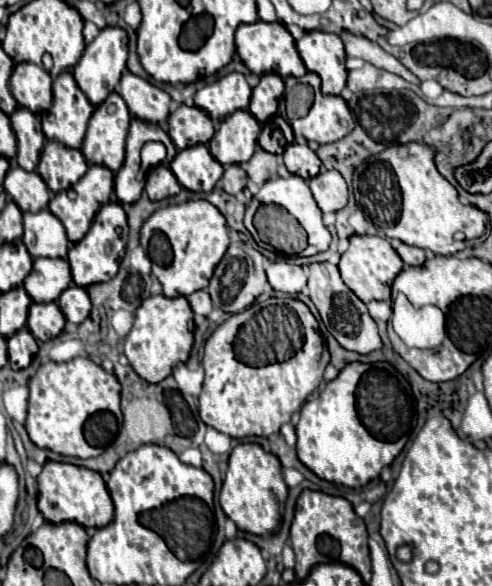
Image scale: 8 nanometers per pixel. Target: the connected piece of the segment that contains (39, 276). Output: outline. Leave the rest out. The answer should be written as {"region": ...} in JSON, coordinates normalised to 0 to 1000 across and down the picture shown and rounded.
{"region":[[[69,442],[61,469],[49,476],[49,493],[77,517],[102,517],[142,490],[146,469],[134,442]]]}

